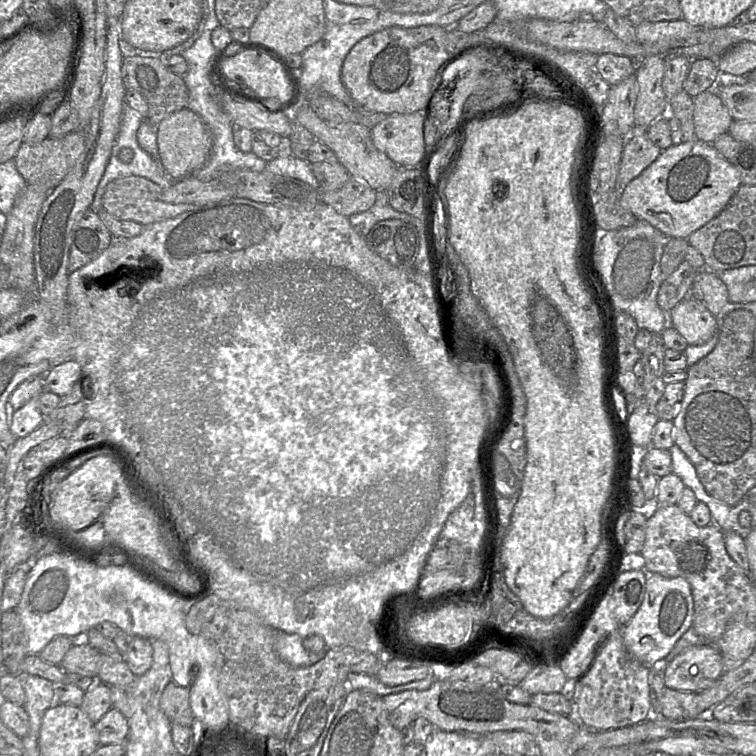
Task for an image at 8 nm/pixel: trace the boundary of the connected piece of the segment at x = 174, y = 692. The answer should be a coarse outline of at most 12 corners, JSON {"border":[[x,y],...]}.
{"border":[[173,681],[160,707],[172,723],[197,726],[188,690]]}

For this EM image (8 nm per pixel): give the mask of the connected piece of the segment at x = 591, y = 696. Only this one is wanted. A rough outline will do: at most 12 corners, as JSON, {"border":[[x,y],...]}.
{"border":[[621,628],[574,683],[582,727],[636,725],[653,716],[649,668]]}

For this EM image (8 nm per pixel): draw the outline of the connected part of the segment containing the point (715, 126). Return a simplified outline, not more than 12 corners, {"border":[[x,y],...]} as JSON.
{"border":[[717,84],[695,96],[697,139],[713,143],[733,118]]}

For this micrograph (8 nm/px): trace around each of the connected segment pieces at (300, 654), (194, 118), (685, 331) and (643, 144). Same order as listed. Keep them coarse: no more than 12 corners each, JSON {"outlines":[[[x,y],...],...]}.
{"outlines":[[[276,631],[275,652],[294,667],[307,667],[324,653],[308,651],[297,634]],[[194,111],[171,113],[156,130],[173,180],[207,161],[212,135]],[[693,297],[680,301],[668,323],[688,345],[717,331],[715,316]],[[644,130],[625,141],[618,171],[620,189],[662,152]]]}

